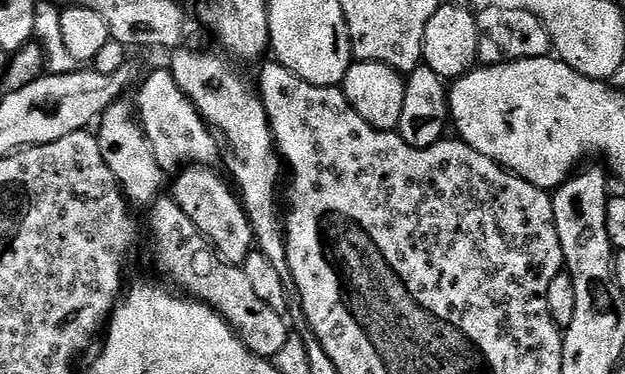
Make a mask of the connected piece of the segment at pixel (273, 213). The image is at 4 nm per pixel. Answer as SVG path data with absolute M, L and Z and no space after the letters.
M178 49L171 55L174 56L168 64L170 76L189 97L192 105L196 105L202 118L221 136L225 146L227 143L231 147L230 156L226 159L230 166L229 178L252 225L257 250L272 261L276 273L280 273L280 281L284 281L284 289L288 293L293 292L294 278L286 256L284 219L280 211L278 215L278 207L274 204L274 198L278 195L278 178L284 175L284 164L274 145L274 134L270 131L261 95L230 68L228 60L218 55L205 55L202 49Z

